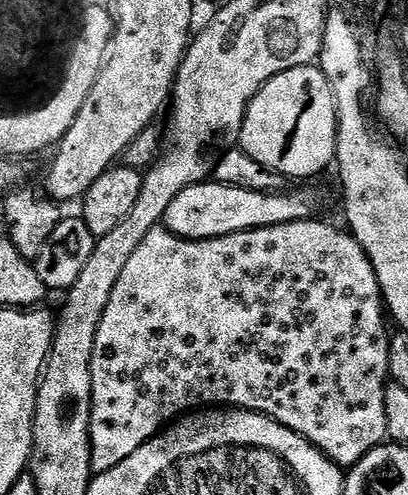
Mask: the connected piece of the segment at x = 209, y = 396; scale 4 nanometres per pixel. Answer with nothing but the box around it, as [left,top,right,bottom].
[90,218,390,472]

